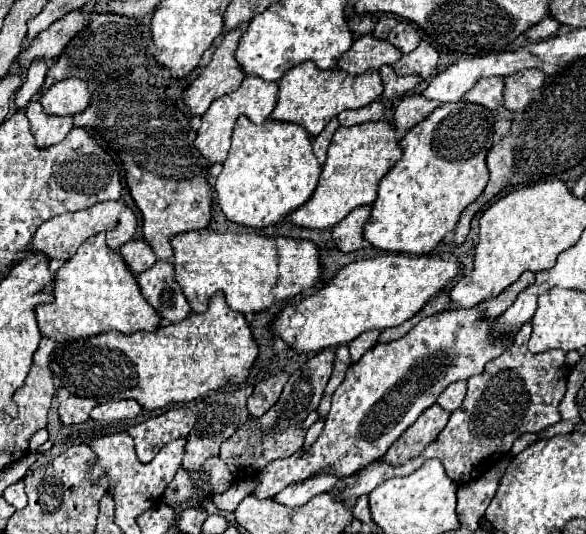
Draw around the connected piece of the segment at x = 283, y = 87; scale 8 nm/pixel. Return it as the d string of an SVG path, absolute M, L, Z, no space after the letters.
M311 60L291 68L277 84L279 84L277 106L271 112L271 118L301 124L311 136L317 136L327 126L327 122L339 112L371 104L383 92L379 70L367 70L361 76L351 76L347 72L341 72L339 68L321 70L317 68L317 64L311 64Z

